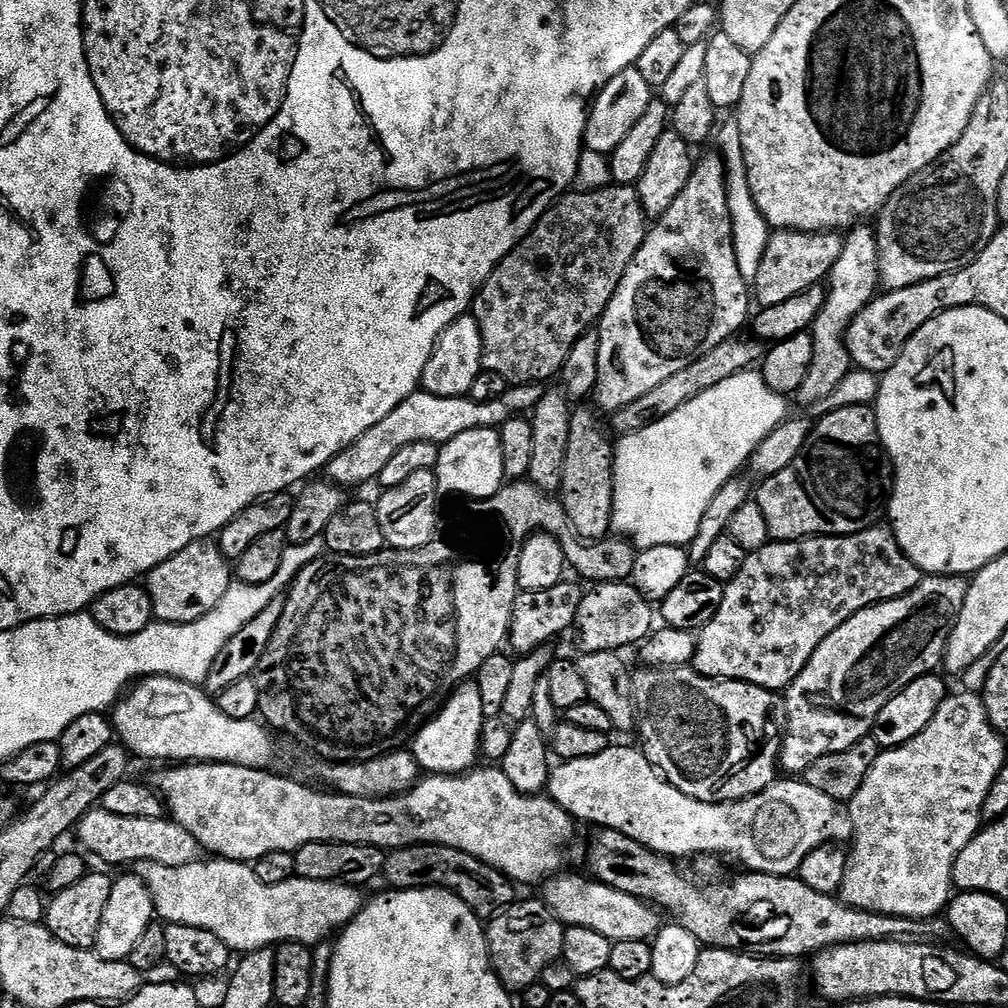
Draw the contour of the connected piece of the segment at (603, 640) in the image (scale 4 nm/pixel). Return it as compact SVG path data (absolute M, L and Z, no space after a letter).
M621 582L619 584L593 584L583 593L583 595L581 595L578 614L576 615L574 633L576 632L576 640L580 643L579 651L581 653L619 653L621 650L624 650L620 648L628 648L631 644L633 644L633 646L639 645L641 642L647 640L654 631L652 616L654 620L653 605L646 598L642 598L642 594L638 594L638 590L632 583Z

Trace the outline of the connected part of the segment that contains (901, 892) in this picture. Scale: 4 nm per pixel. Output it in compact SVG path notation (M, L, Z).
M967 690L961 691L961 693L961 696L949 694L946 697L942 706L938 706L938 714L934 714L934 718L930 718L930 726L926 726L926 730L922 730L922 734L910 738L910 742L906 742L902 746L881 751L870 774L866 774L866 782L862 782L858 794L854 794L854 798L847 805L848 816L852 820L852 839L850 841L852 853L849 851L846 856L844 881L840 886L838 896L843 903L848 904L851 908L881 912L887 916L900 916L904 920L936 918L947 909L948 901L954 892L952 882L954 862L958 858L958 854L962 850L966 850L968 843L976 837L976 833L981 831L982 802L986 802L986 794L990 794L990 785L994 783L994 778L998 778L998 770L1002 770L1006 766L1006 760L1004 760L1005 737L992 729L983 699L977 693Z

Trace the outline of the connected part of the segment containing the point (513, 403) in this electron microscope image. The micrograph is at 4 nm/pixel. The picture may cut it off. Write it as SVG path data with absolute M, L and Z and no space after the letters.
M514 384L508 387L502 398L494 398L494 402L474 402L467 396L435 396L423 390L412 392L378 426L370 426L362 438L358 438L346 450L342 450L329 462L326 476L333 484L339 484L345 490L356 488L359 484L379 481L380 471L402 450L402 446L410 446L410 442L434 442L441 446L450 443L458 434L466 434L466 430L479 428L499 429L507 420L515 416L531 413L538 406L546 391L544 384Z

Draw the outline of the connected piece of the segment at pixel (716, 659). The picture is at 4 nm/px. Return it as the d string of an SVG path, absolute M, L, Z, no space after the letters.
M888 526L868 528L865 532L859 532L853 536L814 536L806 540L770 542L762 550L749 552L738 578L734 578L732 583L725 587L722 606L718 606L718 614L714 614L712 621L698 633L696 653L691 667L695 668L698 674L708 676L712 680L741 680L759 688L786 690L792 685L794 678L798 678L798 674L802 674L802 670L806 666L806 662L810 662L814 650L818 650L818 646L822 646L824 639L830 634L834 634L834 630L838 626L842 626L842 622L846 622L863 608L879 604L881 600L893 600L899 596L905 596L910 590L919 586L921 579L920 567L902 551L900 543L896 541L896 535Z

